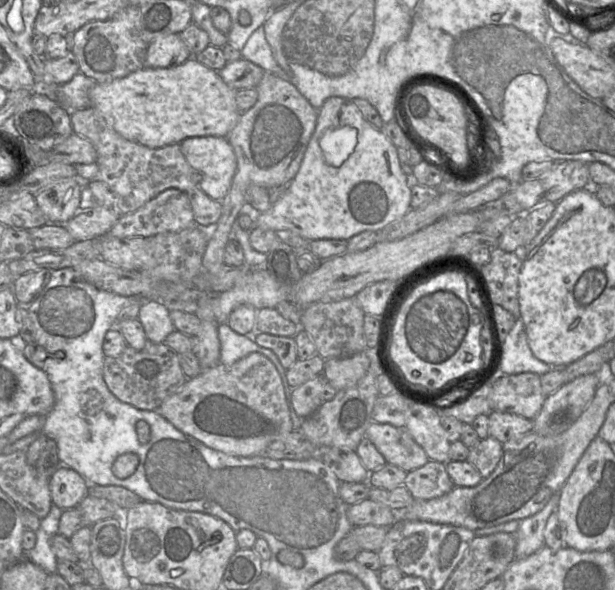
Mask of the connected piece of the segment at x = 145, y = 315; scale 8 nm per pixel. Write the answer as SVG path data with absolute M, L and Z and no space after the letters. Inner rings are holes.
M143 301L138 320L143 325L148 341L163 343L175 331L167 306L156 301Z

